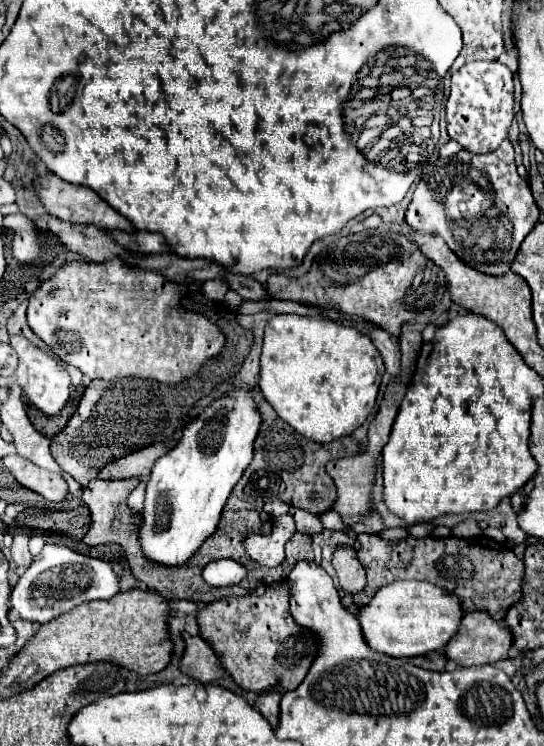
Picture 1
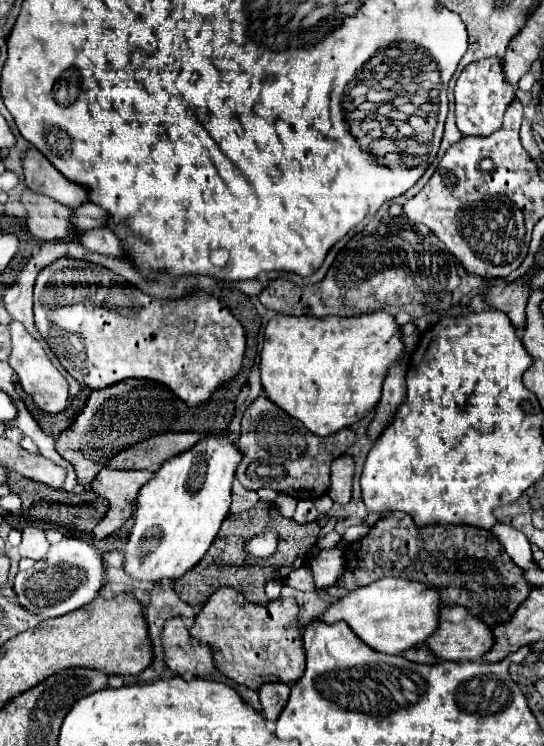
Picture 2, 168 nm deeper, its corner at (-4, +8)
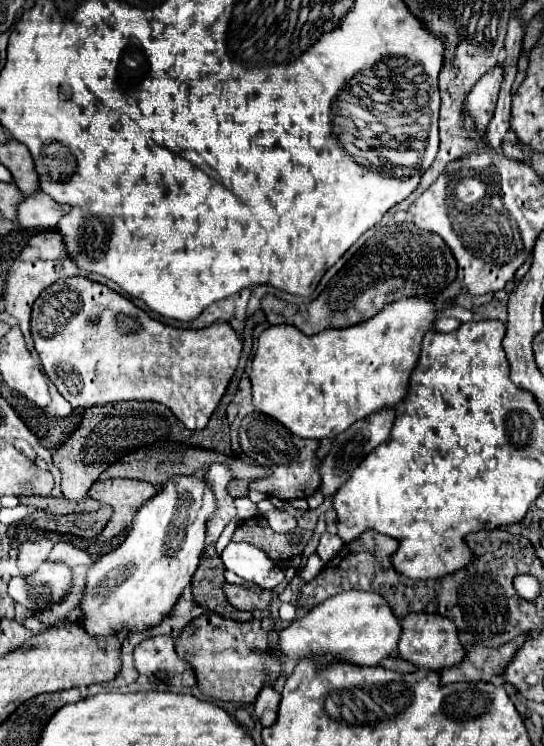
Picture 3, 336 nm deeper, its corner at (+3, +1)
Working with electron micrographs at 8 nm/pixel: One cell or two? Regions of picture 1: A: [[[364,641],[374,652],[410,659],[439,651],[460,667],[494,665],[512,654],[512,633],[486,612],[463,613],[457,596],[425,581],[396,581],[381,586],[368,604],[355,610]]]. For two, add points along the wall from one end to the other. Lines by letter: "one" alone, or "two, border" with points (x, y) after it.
A: two, border (463, 613), (459, 619), (459, 626), (441, 649), (442, 651)

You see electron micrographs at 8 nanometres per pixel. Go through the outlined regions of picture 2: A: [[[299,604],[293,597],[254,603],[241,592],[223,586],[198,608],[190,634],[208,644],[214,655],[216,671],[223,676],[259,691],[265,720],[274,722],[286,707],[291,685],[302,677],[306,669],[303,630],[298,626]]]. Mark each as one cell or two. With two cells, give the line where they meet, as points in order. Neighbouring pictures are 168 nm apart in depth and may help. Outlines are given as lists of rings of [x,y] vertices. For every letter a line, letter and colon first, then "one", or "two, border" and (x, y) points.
A: two, border (289, 686), (281, 681), (271, 681), (264, 683), (259, 690)

